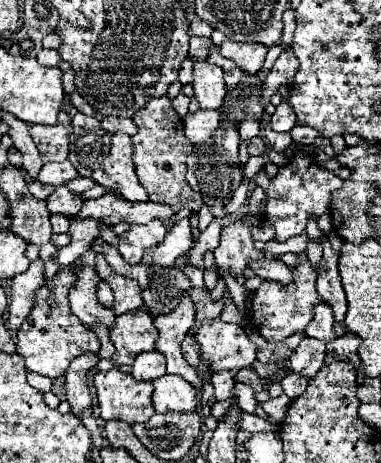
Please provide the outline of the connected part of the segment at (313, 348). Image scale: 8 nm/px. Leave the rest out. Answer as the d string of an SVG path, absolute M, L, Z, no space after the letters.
M304 337L300 341L298 349L290 355L288 365L290 365L292 373L312 379L324 365L324 357L326 357L326 345L318 339Z

